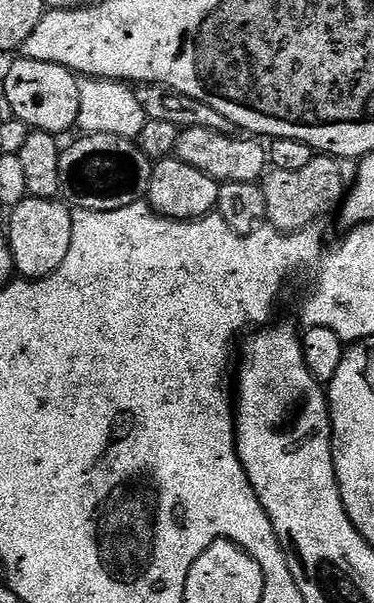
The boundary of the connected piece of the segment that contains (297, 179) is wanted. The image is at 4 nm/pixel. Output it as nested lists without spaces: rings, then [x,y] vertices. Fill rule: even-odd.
[[[315,156],[312,164],[299,168],[296,172],[271,169],[261,179],[260,185],[264,200],[268,203],[267,223],[283,234],[294,234],[306,226],[315,225],[321,214],[328,213],[334,205],[335,209],[343,201],[348,190],[348,179],[339,159],[333,156]]]

